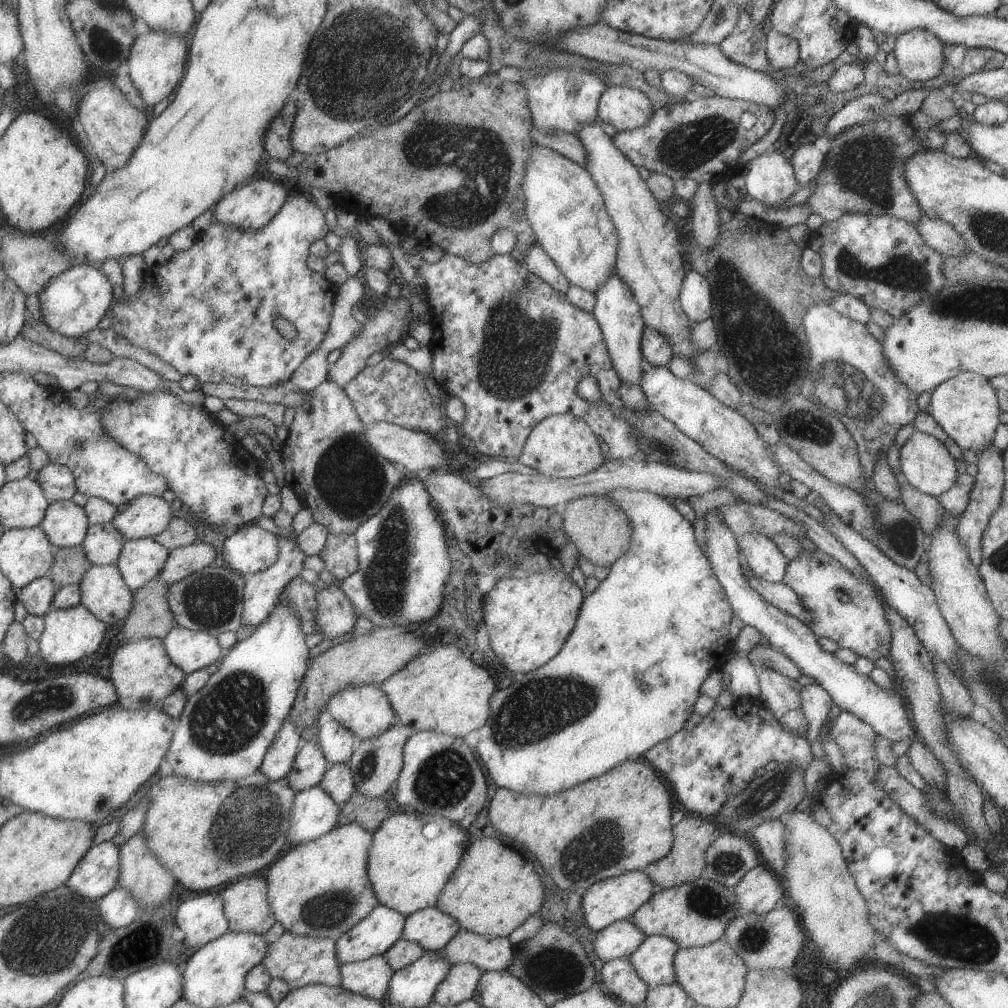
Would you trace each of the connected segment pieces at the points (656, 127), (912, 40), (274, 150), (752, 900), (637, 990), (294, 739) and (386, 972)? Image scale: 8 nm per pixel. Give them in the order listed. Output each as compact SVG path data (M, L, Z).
M721 96L711 98L695 98L691 102L671 102L669 106L661 106L653 110L651 118L645 126L617 132L611 140L625 158L629 158L635 166L647 168L651 174L665 174L673 180L687 178L697 184L717 182L729 178L729 166L759 138L763 138L775 122L775 112L771 108L727 100Z
M907 30L897 36L893 54L899 74L911 82L927 82L941 74L943 42L929 30Z
M291 98L281 108L281 112L271 120L269 128L263 134L263 150L265 150L265 156L285 162L293 154L293 148L289 144L289 136L291 136L295 114L297 114L297 108L295 108L295 102Z
M757 864L749 870L733 892L741 904L741 914L767 914L783 896L787 896L783 880L765 864Z
M617 958L605 962L601 968L601 980L605 982L611 994L629 1004L641 1004L647 998L649 986L639 978L629 958Z
M287 716L281 730L277 732L275 742L267 748L267 754L265 754L263 764L259 768L269 780L277 782L277 780L281 780L289 774L293 760L295 760L295 756L297 756L297 752L301 750L301 744L303 744L303 738L297 732L299 730L295 730L295 724Z
M371 956L363 962L341 966L341 988L381 1002L393 974L395 970L387 964L385 956Z

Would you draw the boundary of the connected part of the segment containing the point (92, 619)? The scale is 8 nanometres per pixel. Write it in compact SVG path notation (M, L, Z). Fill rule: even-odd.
M83 604L67 610L51 610L47 616L43 616L45 628L39 636L39 654L49 662L51 666L67 666L73 664L73 660L79 660L83 656L89 656L95 652L105 636L105 630L109 628L105 622L101 622L95 614L91 614Z

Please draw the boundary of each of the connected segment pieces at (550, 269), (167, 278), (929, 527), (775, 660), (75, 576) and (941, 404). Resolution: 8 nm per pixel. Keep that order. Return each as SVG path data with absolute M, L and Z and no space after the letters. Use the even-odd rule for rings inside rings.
M531 244L525 250L525 258L521 262L527 266L529 272L545 280L551 288L555 288L561 294L565 294L567 288L571 286L569 280L563 276L563 272L557 268L555 260L551 260L551 256L547 256L547 252L539 244Z
M299 192L297 196L291 196L283 206L281 210L259 230L241 230L241 228L235 228L231 224L211 224L205 234L199 234L197 240L191 244L191 248L187 248L185 252L175 252L171 256L171 260L167 260L163 266L151 266L145 276L143 276L143 282L141 282L141 288L135 292L135 296L131 298L125 298L125 294L113 302L111 306L111 330L115 332L115 338L123 338L127 344L135 346L135 348L143 348L155 356L161 358L161 362L173 366L181 376L195 376L201 384L233 384L233 386L255 386L255 388L281 388L281 384L289 382L295 368L305 360L305 356L309 352L313 352L319 342L325 338L327 334L327 324L329 324L329 318L331 318L331 304L333 304L333 296L335 296L335 286L331 282L325 280L325 274L317 274L313 272L311 268L307 268L307 258L311 256L309 252L309 246L315 242L315 240L323 240L325 234L329 232L329 224L325 220L325 214L315 206L313 198ZM275 318L283 318L287 320L289 324L293 324L295 328L295 338L293 340L285 340L277 328L273 326Z
M899 480L899 502L919 520L927 536L937 530L939 520L945 516L945 508L937 502L935 496L917 492L917 488L913 488L905 480Z
M759 642L755 648L751 648L747 658L755 668L767 666L767 668L771 668L771 670L775 670L775 672L779 672L791 680L797 680L803 674L801 668L791 658L787 658L783 652L779 652L777 648L773 648L765 642Z
M75 546L75 548L65 548L65 550L55 550L55 562L51 566L51 574L49 578L53 580L53 584L57 586L57 590L61 590L63 586L71 586L71 584L79 584L85 576L85 572L91 568L93 564L87 560L83 546Z
M961 372L941 382L929 396L931 400L927 412L961 450L973 450L977 454L991 444L993 432L999 426L997 414L1001 410L995 396L995 388L989 384L987 378L975 372Z

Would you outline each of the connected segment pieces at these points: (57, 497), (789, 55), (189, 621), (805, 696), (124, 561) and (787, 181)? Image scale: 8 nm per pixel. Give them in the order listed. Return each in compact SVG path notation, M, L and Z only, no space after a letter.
M47 464L45 468L41 468L37 472L37 482L43 488L43 492L51 504L71 502L71 498L77 494L75 476L67 466Z
M767 28L765 34L767 34L765 54L769 64L775 68L777 74L793 72L793 64L799 60L799 44L791 36L781 36L771 28Z
M211 564L169 586L167 602L177 626L187 628L191 632L207 632L217 638L219 634L237 632L241 628L243 588L243 574L239 574L233 568L221 568Z
M819 684L801 686L799 698L801 698L801 712L807 718L807 726L809 726L805 732L805 738L809 740L809 744L821 742L823 726L829 720L833 700L827 694L827 690L823 690Z
M153 538L129 542L125 540L115 566L119 568L127 588L137 592L141 586L145 586L149 580L157 578L163 572L167 558L169 550Z
M771 148L749 160L739 174L745 180L743 194L761 202L765 208L799 190L791 162L787 162L781 152Z

